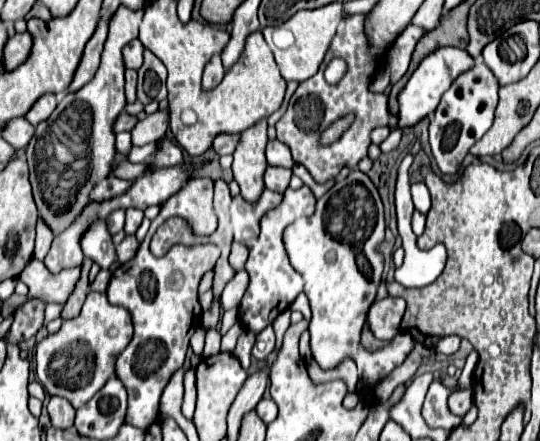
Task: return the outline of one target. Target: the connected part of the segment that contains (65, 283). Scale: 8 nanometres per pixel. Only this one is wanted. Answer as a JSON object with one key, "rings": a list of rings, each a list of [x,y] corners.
{"rings":[[[32,258],[18,278],[30,288],[28,298],[42,298],[46,302],[64,304],[70,292],[74,290],[74,284],[80,278],[80,268],[70,268],[60,274],[50,274],[44,262]]]}

